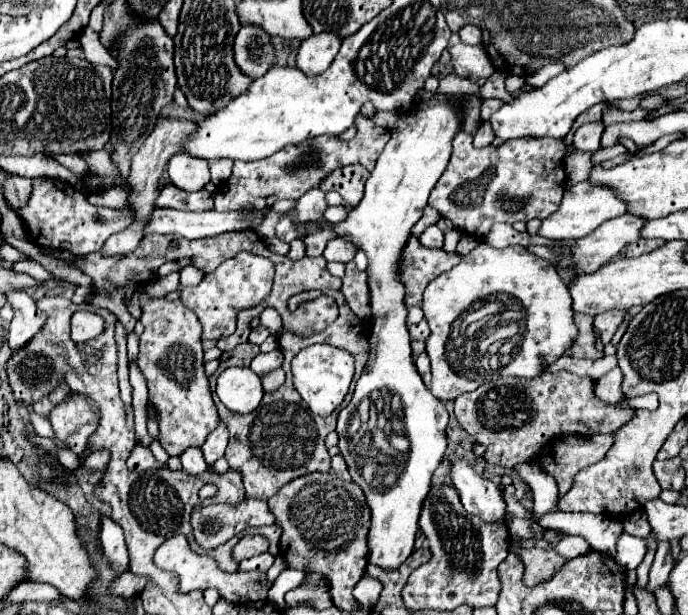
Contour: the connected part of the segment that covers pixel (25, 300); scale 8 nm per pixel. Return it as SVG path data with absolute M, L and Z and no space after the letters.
M5 294L7 302L13 306L15 316L11 320L11 330L9 330L9 348L13 352L19 352L25 348L45 326L47 314L37 308L37 304L31 300L29 294Z

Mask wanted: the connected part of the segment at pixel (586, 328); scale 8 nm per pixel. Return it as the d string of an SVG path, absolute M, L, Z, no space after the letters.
M575 314L575 324L579 328L579 336L577 342L573 344L573 350L569 350L569 356L575 358L603 358L603 350L595 348L595 326L593 326L593 318L589 318L587 314Z

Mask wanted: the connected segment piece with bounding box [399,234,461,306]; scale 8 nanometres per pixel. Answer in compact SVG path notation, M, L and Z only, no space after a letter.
M411 234L399 262L401 282L405 286L405 304L419 306L425 286L439 274L451 270L459 260L461 260L459 254L423 248L419 240Z

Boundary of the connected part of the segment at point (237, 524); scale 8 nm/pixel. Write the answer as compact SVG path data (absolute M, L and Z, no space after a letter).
M243 498L239 504L209 504L209 506L195 506L191 512L191 528L197 544L205 550L211 550L219 544L225 544L229 538L239 534L247 526L269 526L275 524L271 510L267 508L267 500L259 498Z

